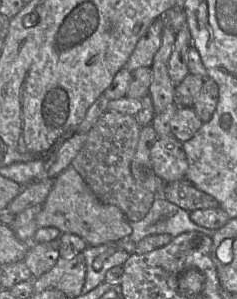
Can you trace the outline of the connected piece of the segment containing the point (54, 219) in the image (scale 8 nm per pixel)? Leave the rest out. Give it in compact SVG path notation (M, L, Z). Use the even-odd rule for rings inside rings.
M69 166L55 179L35 218L38 227L55 227L61 233L81 237L87 246L98 246L128 238L132 232L124 212L115 205L101 202L75 168Z

